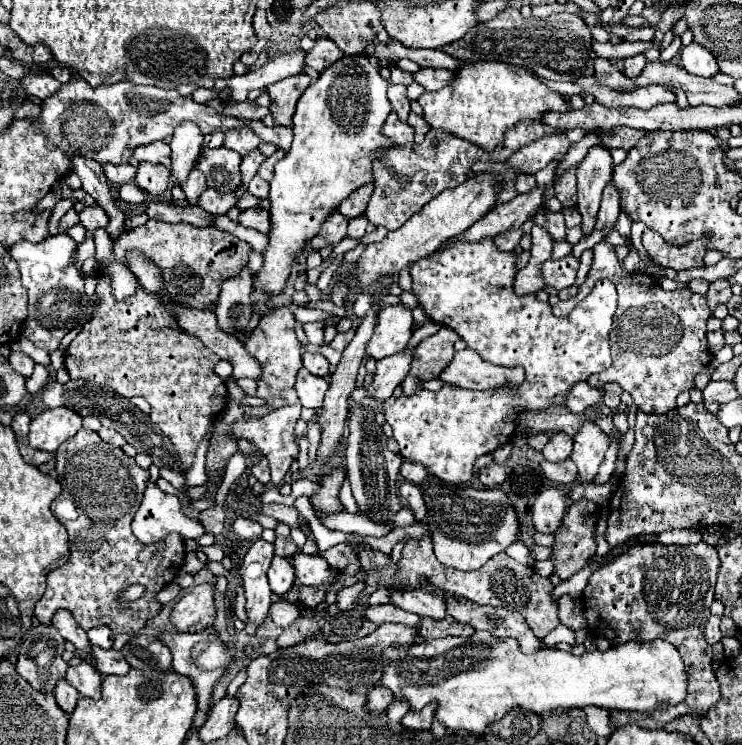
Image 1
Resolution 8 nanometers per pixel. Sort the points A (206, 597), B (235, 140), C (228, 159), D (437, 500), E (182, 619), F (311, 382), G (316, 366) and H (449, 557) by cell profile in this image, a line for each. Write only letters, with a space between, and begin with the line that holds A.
A E
B
C
D H
F
G

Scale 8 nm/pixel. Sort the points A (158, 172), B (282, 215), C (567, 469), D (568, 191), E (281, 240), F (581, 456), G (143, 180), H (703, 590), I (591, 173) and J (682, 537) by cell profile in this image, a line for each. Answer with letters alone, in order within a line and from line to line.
A G
B E
C
D
F
H
I
J

